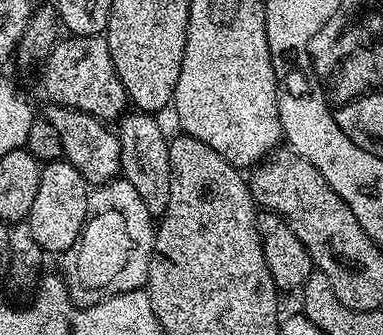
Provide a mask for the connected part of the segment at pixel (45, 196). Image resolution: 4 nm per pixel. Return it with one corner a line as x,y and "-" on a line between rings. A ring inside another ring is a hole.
65,159
48,161
41,170
38,193
32,202
27,221
33,239
44,253
60,254
77,240
89,205
89,185
82,175

